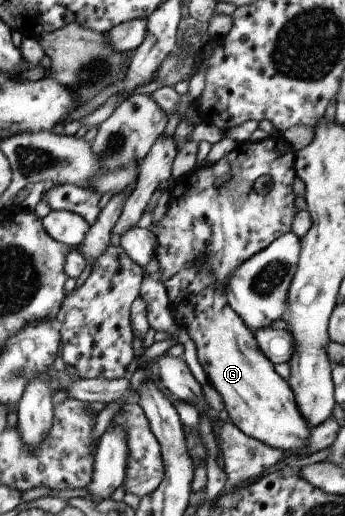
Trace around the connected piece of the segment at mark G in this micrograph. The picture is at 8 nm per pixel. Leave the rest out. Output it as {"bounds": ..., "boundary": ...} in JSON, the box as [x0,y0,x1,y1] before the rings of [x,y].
{"bounds":[148,136,311,457],"boundary":[[[272,136],[262,142],[237,142],[234,149],[218,162],[212,165],[204,163],[174,182],[168,190],[170,197],[164,216],[157,225],[150,225],[148,229],[155,234],[154,255],[160,268],[159,282],[166,290],[170,313],[183,332],[183,338],[192,340],[196,347],[198,364],[208,384],[222,397],[228,420],[245,436],[299,457],[311,428],[300,416],[290,386],[276,374],[274,366],[260,352],[251,331],[228,307],[224,288],[210,285],[210,281],[213,284],[226,282],[244,260],[267,248],[282,234],[289,233],[292,216],[299,212],[291,188],[296,177],[294,160],[295,154],[291,148]]]}

